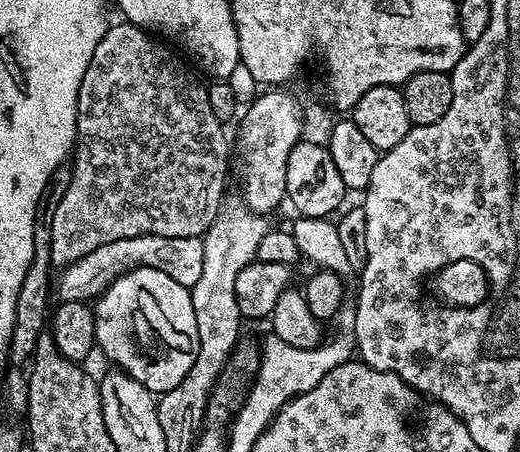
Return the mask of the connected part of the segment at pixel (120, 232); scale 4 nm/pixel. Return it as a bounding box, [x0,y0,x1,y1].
[52,22,228,266]

